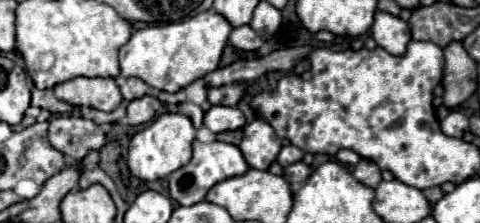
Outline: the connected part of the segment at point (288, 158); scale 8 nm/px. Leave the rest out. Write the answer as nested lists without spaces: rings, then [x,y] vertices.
[[[292,144],[284,146],[284,148],[280,150],[280,154],[278,154],[278,162],[280,162],[282,166],[290,166],[290,164],[302,160],[302,158],[304,158],[304,152],[302,152],[298,146],[292,146]]]

